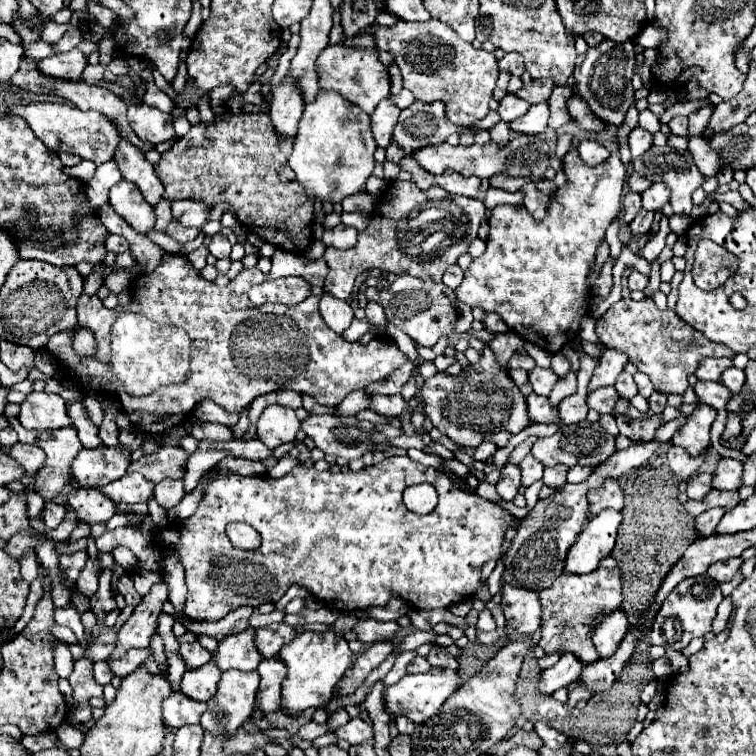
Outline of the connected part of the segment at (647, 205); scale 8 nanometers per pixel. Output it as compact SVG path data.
M653 183L643 195L643 209L659 211L669 201L669 187L665 183Z

